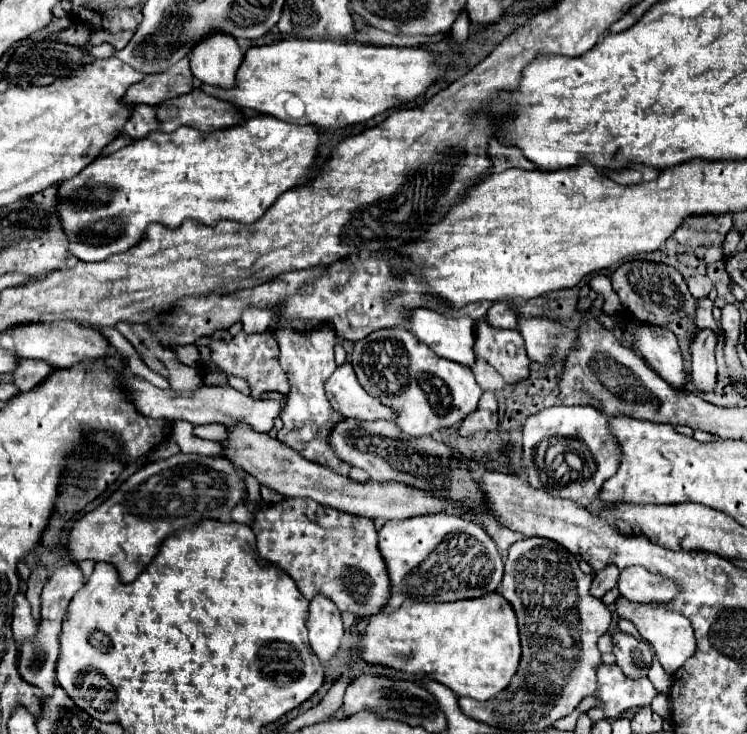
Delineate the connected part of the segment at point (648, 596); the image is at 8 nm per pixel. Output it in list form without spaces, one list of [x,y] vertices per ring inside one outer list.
[[[627,567],[621,571],[617,589],[623,597],[635,603],[655,603],[667,605],[675,601],[679,585],[667,577],[655,577],[643,567]]]

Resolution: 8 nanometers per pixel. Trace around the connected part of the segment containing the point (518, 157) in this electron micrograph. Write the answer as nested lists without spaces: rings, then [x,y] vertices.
[[[491,139],[489,143],[489,159],[491,159],[491,171],[505,171],[509,167],[523,167],[523,169],[535,169],[531,161],[527,161],[517,147],[503,147],[499,141]]]

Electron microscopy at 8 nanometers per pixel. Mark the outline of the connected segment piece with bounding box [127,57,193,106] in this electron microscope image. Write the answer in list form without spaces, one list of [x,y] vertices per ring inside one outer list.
[[[181,59],[177,65],[171,65],[165,73],[147,75],[141,83],[135,83],[127,90],[127,101],[131,105],[147,104],[156,106],[173,97],[181,97],[193,91],[193,75],[189,69],[189,59]]]

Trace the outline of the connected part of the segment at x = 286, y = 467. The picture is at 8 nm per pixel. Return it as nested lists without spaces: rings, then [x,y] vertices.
[[[237,423],[233,427],[227,427],[227,439],[221,441],[223,445],[223,457],[229,459],[237,469],[253,475],[261,485],[267,485],[269,489],[287,495],[287,497],[307,497],[321,505],[335,507],[345,513],[369,517],[369,519],[409,519],[417,515],[431,515],[441,511],[451,511],[451,501],[435,499],[429,493],[423,493],[421,489],[407,487],[403,483],[357,483],[349,477],[337,475],[331,469],[323,465],[315,465],[287,445],[283,445],[277,439],[271,439],[267,433],[257,433],[249,425]]]

